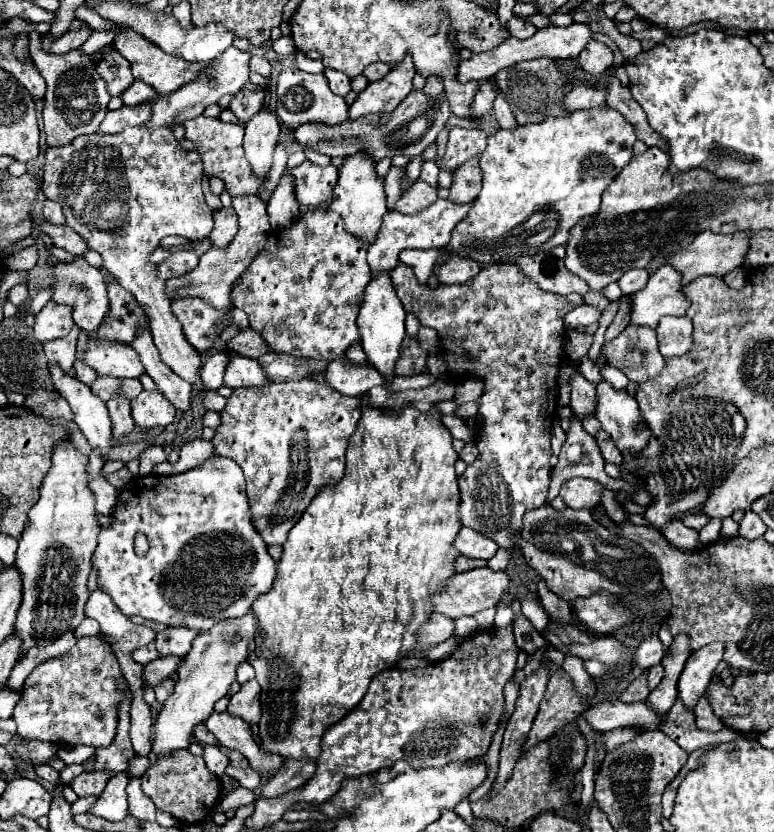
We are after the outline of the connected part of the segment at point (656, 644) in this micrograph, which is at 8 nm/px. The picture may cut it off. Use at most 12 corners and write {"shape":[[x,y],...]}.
{"shape":[[657,635],[647,637],[635,651],[635,665],[649,669],[663,659]]}

